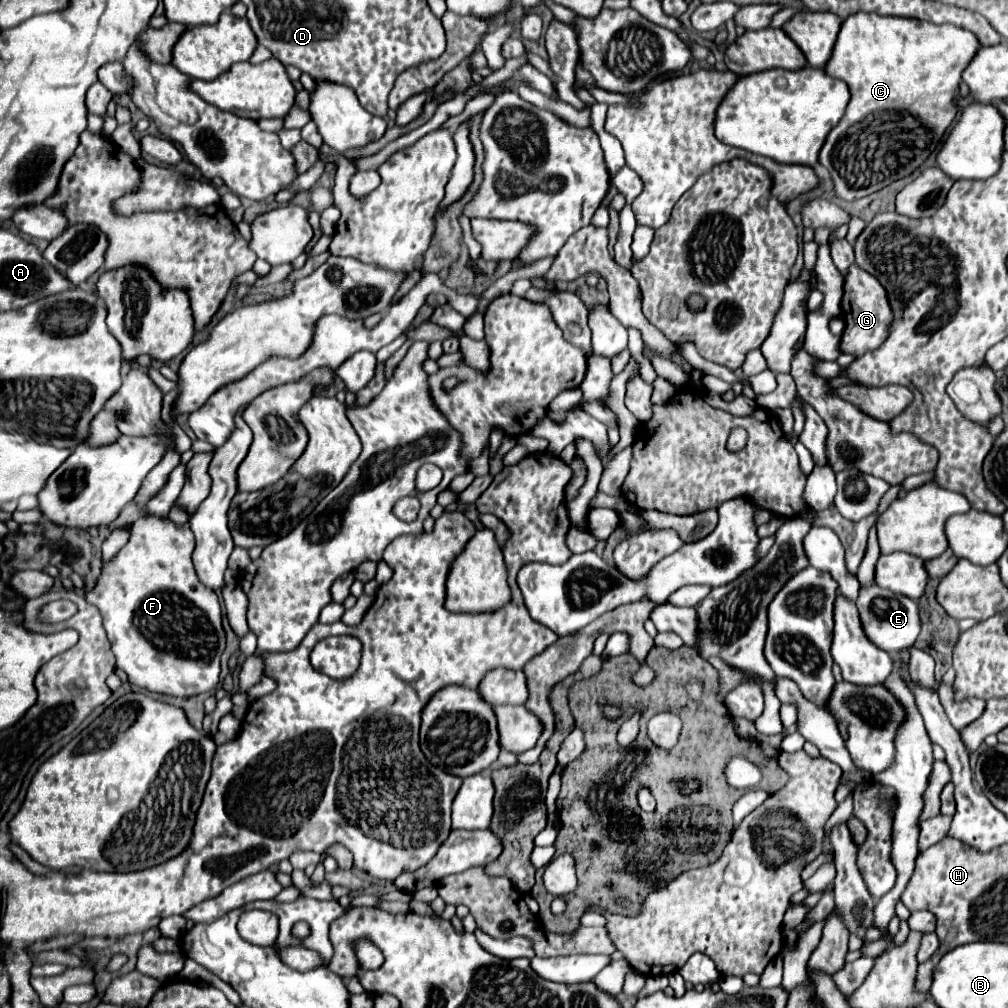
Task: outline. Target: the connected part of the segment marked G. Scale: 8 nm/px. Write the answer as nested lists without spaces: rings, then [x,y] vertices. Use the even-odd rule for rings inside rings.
[[[858,266],[848,268],[846,278],[844,278],[844,298],[842,298],[842,314],[846,320],[846,328],[842,334],[842,352],[862,356],[864,352],[876,350],[886,338],[888,338],[888,328],[892,322],[892,310],[888,306],[888,296],[886,290],[880,286],[880,282],[864,272]]]

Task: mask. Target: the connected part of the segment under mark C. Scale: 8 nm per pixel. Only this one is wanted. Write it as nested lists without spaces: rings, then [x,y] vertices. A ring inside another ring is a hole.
[[[856,12],[842,22],[834,54],[824,70],[834,78],[844,80],[850,86],[852,98],[842,122],[828,134],[828,140],[820,152],[820,164],[826,166],[832,174],[834,190],[840,200],[864,198],[888,186],[890,182],[908,176],[922,162],[926,162],[932,146],[940,142],[958,114],[956,96],[962,82],[962,72],[976,56],[978,48],[980,40],[978,36],[974,36],[974,32],[952,24],[932,24],[914,18],[880,16],[874,12]],[[902,112],[914,116],[916,126],[922,126],[922,130],[926,130],[926,134],[918,136],[918,144],[914,140],[902,142]]]

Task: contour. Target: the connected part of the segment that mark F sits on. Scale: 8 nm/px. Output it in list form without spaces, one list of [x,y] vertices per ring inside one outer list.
[[[140,518],[132,524],[132,536],[128,540],[128,544],[114,556],[112,562],[102,566],[102,574],[100,580],[96,584],[94,590],[86,592],[86,600],[90,604],[94,604],[102,618],[104,618],[104,628],[108,634],[108,640],[112,642],[112,652],[116,656],[116,666],[120,670],[124,670],[130,678],[130,682],[138,688],[144,688],[148,692],[158,692],[158,694],[166,694],[166,696],[180,696],[180,698],[190,698],[196,694],[202,694],[206,690],[214,690],[216,684],[220,682],[220,656],[226,648],[226,634],[222,628],[222,612],[220,612],[220,602],[216,600],[216,594],[212,590],[206,590],[200,580],[196,578],[194,566],[192,566],[192,550],[194,550],[194,536],[188,524],[174,524],[170,518]]]

